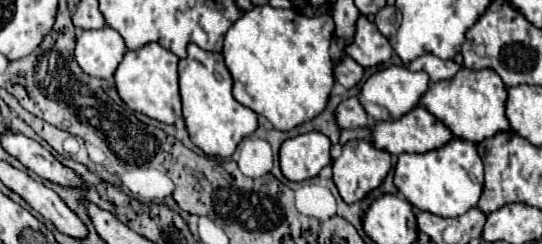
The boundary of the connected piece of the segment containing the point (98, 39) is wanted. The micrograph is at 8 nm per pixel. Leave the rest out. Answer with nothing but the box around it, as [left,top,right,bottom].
[75,26,127,80]

